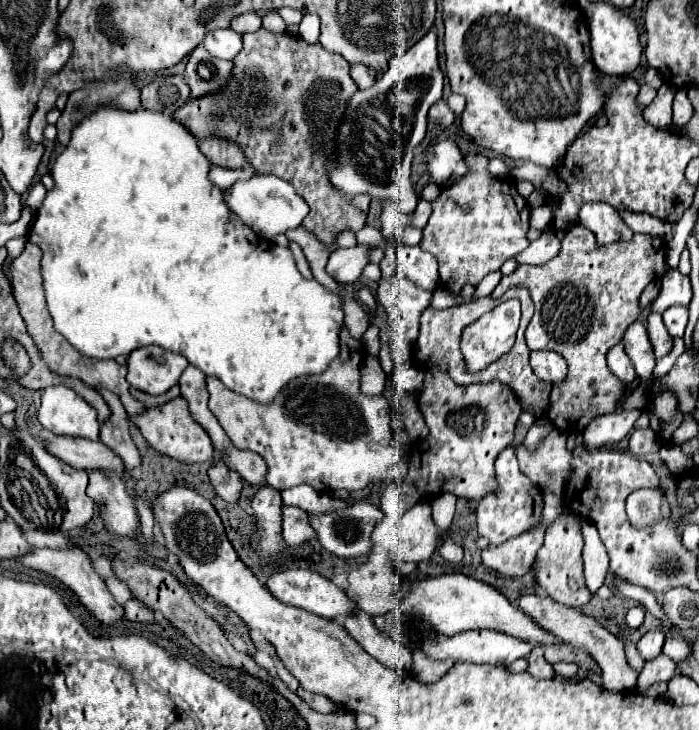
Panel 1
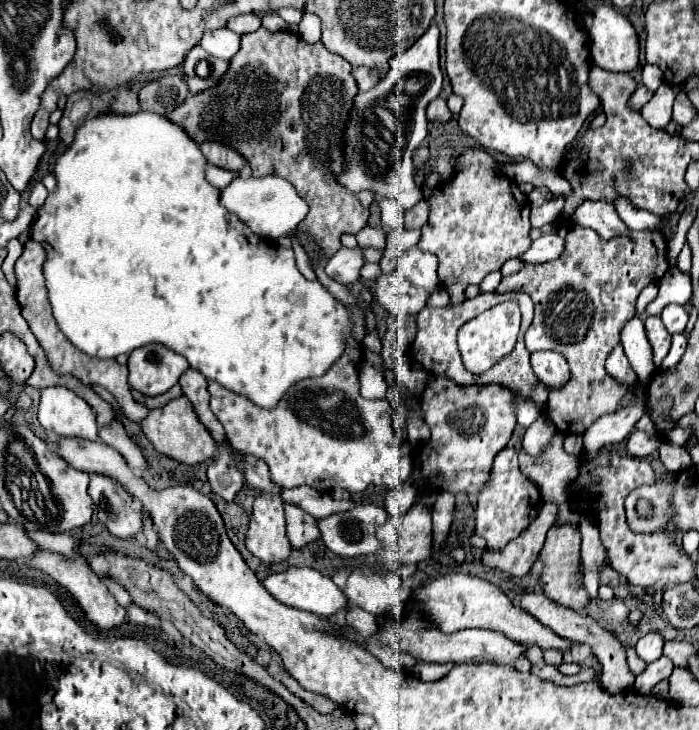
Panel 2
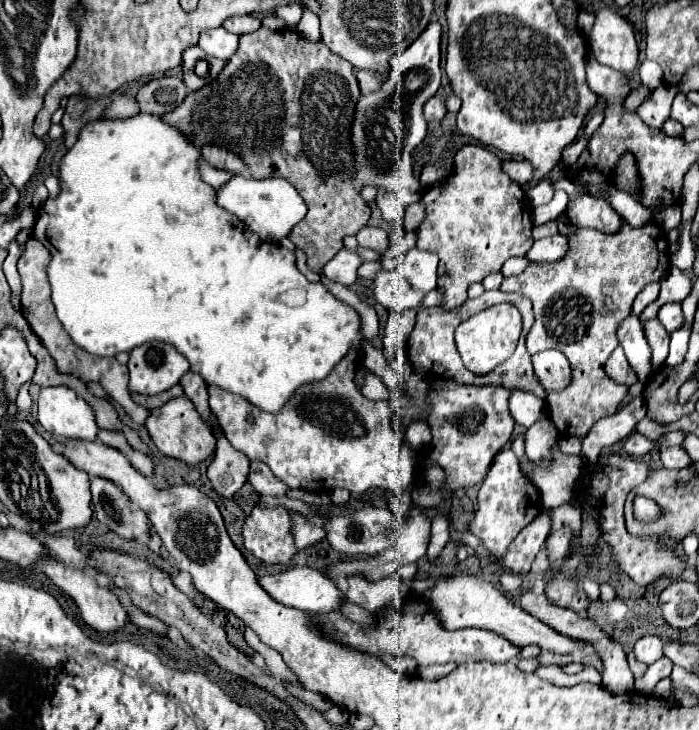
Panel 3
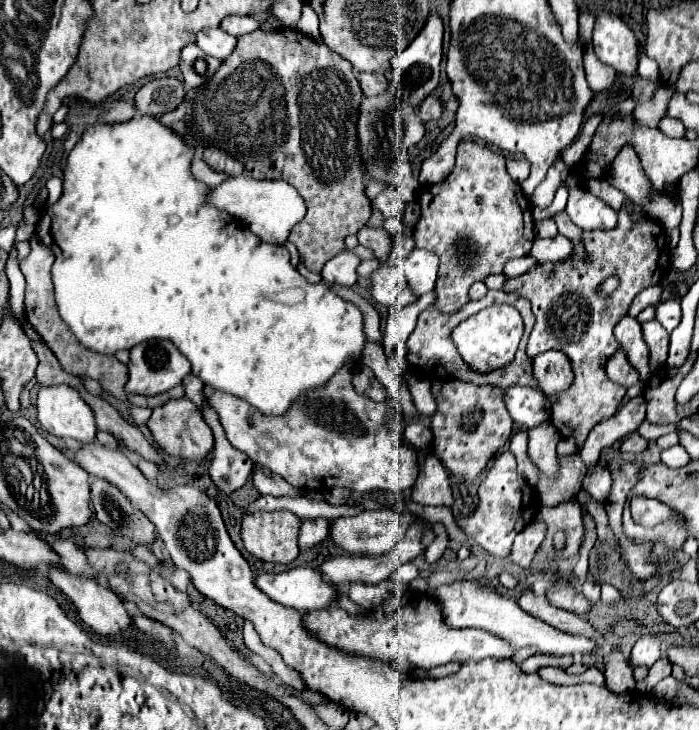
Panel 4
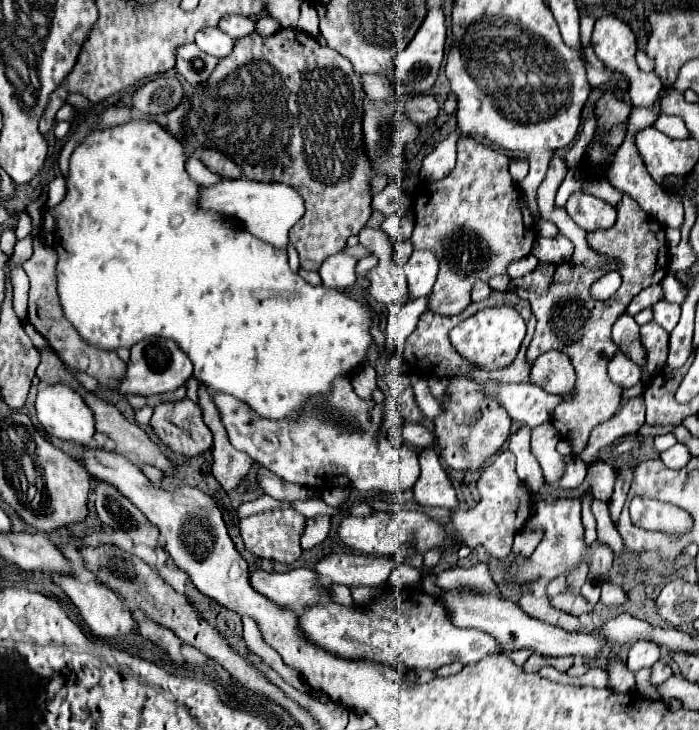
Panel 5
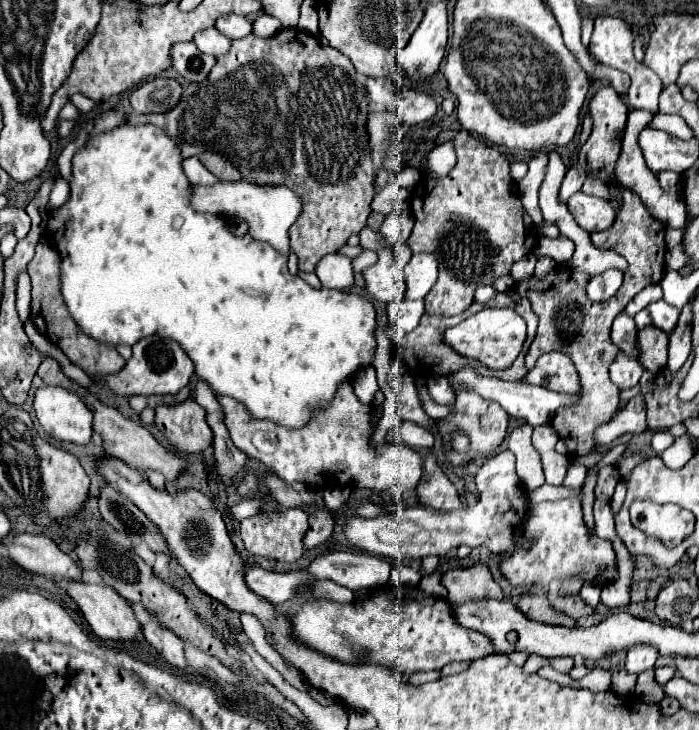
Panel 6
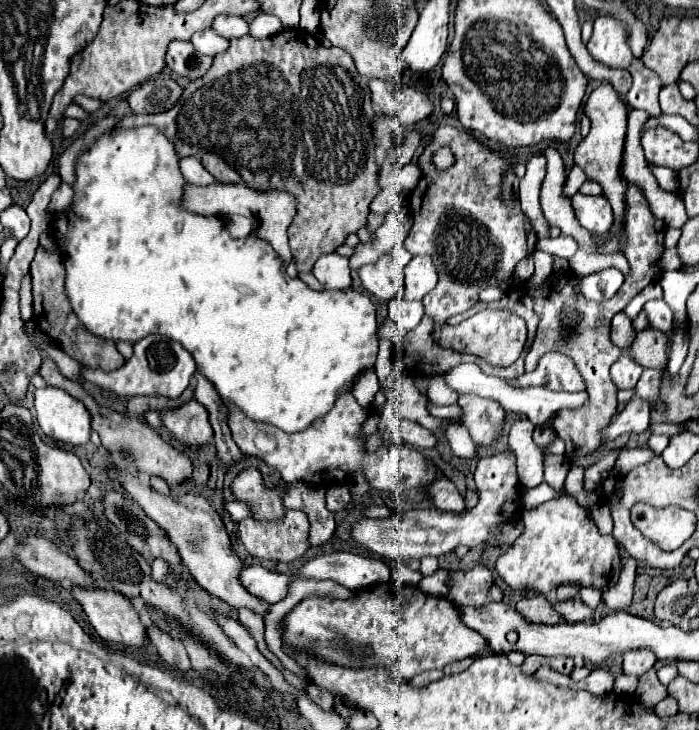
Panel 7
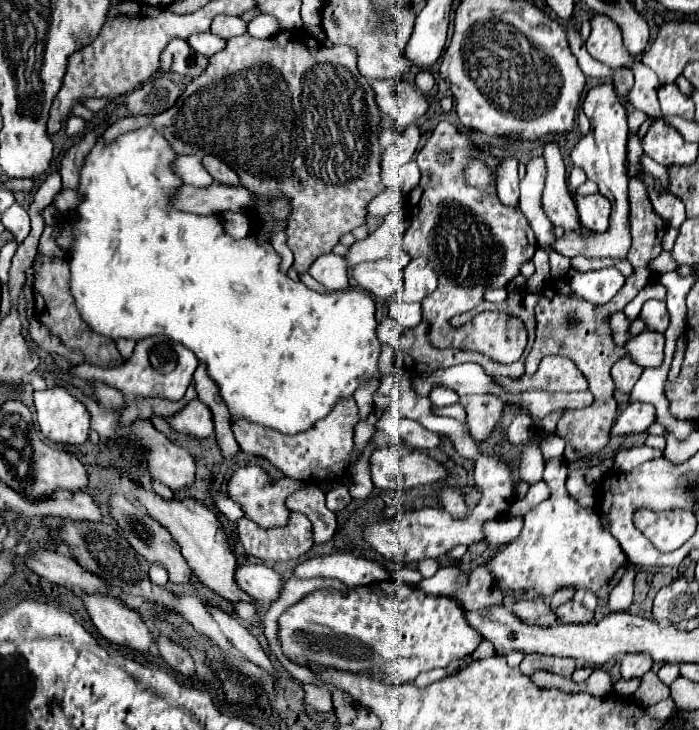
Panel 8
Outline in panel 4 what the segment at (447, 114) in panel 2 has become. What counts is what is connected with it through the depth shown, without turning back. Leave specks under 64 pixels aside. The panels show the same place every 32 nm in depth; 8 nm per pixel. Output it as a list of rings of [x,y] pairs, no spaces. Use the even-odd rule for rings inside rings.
[[[432,94],[432,96],[428,96],[428,98],[422,102],[418,114],[420,114],[420,118],[422,118],[424,122],[428,122],[428,120],[438,120],[438,118],[442,116],[442,112],[444,112],[444,108],[442,108],[440,96],[438,96],[438,94]]]

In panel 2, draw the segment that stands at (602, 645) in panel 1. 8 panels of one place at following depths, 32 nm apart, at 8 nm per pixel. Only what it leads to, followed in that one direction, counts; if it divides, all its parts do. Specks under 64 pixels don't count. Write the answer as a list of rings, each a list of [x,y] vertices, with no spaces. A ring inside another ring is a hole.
[[[528,592],[522,596],[520,600],[520,608],[524,612],[528,612],[530,616],[534,616],[540,624],[548,626],[554,634],[558,634],[560,638],[572,642],[572,644],[586,644],[592,648],[592,654],[598,658],[600,666],[602,666],[602,674],[600,674],[600,684],[604,690],[608,692],[624,692],[624,690],[632,690],[634,688],[634,674],[632,670],[628,668],[626,664],[626,654],[624,654],[624,646],[620,640],[614,638],[612,632],[608,632],[606,628],[602,628],[594,618],[586,616],[586,614],[580,614],[572,608],[566,608],[566,606],[560,606],[556,602],[552,602],[548,596],[544,594],[534,594],[534,592]]]

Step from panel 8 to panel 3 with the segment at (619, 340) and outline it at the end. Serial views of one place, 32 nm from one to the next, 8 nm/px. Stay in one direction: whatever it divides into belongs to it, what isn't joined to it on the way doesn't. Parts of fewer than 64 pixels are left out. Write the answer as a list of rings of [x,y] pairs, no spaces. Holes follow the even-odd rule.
[[[628,316],[618,328],[618,340],[620,346],[626,352],[626,358],[634,372],[638,374],[638,380],[648,380],[652,372],[652,362],[650,362],[650,346],[644,336],[644,326],[638,316]]]

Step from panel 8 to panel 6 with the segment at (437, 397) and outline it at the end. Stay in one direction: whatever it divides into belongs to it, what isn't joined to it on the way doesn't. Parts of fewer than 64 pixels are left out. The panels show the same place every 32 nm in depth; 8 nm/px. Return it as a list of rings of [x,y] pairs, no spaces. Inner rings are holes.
[[[447,377],[428,378],[427,388],[432,399],[440,405],[450,405],[454,402],[454,392]]]

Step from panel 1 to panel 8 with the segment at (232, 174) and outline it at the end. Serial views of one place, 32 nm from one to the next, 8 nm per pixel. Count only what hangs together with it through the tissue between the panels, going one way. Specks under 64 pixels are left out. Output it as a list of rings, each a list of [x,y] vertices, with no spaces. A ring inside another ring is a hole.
[[[178,156],[174,168],[176,168],[178,176],[184,180],[184,184],[204,188],[214,182],[212,176],[206,172],[206,168],[202,166],[202,162],[196,156]]]

